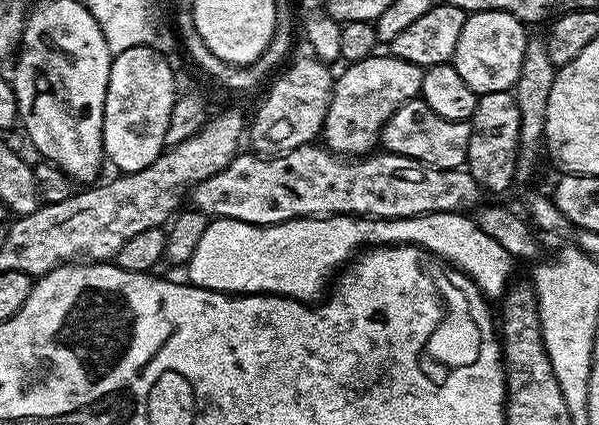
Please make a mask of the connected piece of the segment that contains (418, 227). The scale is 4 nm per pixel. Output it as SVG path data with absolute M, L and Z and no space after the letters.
M431 212L406 218L363 218L359 214L329 214L325 218L296 218L274 226L256 226L230 218L213 218L207 232L203 232L203 237L199 239L195 256L191 256L187 264L188 281L205 290L217 290L220 294L282 294L284 298L312 303L322 297L321 289L330 285L334 275L354 255L366 248L386 246L418 246L421 250L438 254L443 261L450 262L445 264L472 278L489 300L500 299L504 294L505 287L511 281L509 273L515 266L514 259L510 258L503 244L499 244L499 240L491 240L491 236L479 229L476 221L465 212Z

